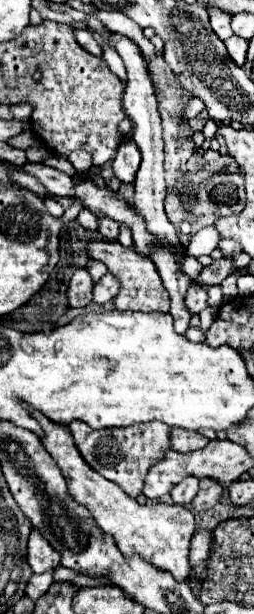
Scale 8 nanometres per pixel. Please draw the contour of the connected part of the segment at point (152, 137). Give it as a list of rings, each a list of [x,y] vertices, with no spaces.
[[[111,34],[109,44],[119,52],[119,56],[125,62],[127,68],[127,84],[125,84],[125,98],[123,98],[123,108],[127,118],[133,122],[133,140],[139,146],[141,152],[141,168],[135,178],[135,210],[145,218],[147,228],[161,238],[169,238],[173,244],[179,244],[177,230],[169,222],[163,210],[163,200],[165,200],[165,180],[163,180],[163,138],[161,138],[161,118],[157,112],[157,100],[155,100],[155,90],[149,78],[149,72],[145,68],[145,60],[141,56],[139,46],[129,40],[127,36],[121,34]]]

